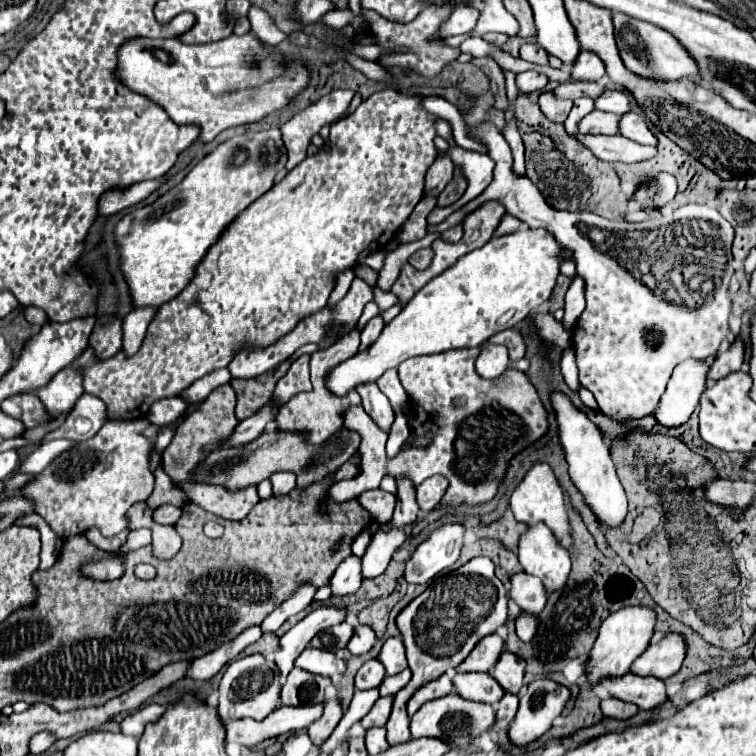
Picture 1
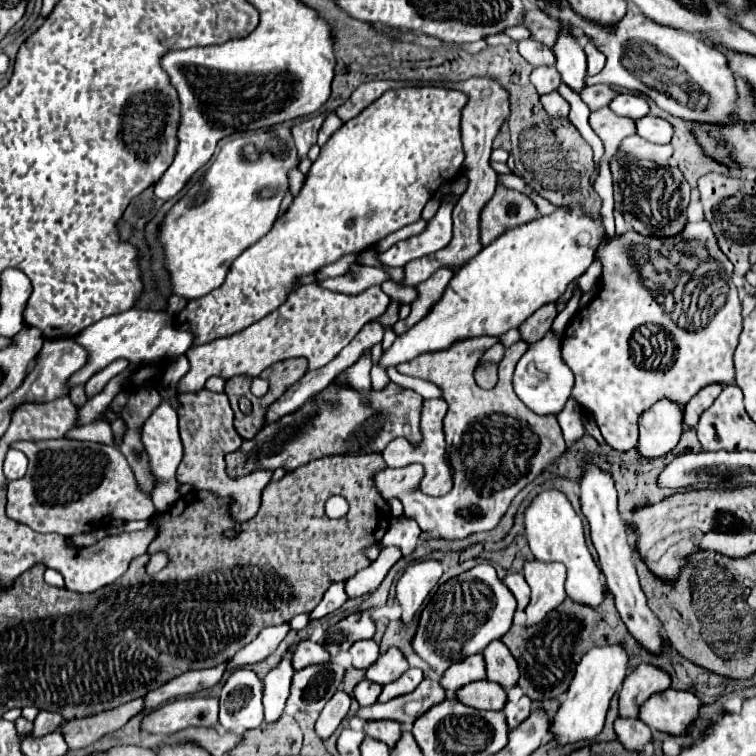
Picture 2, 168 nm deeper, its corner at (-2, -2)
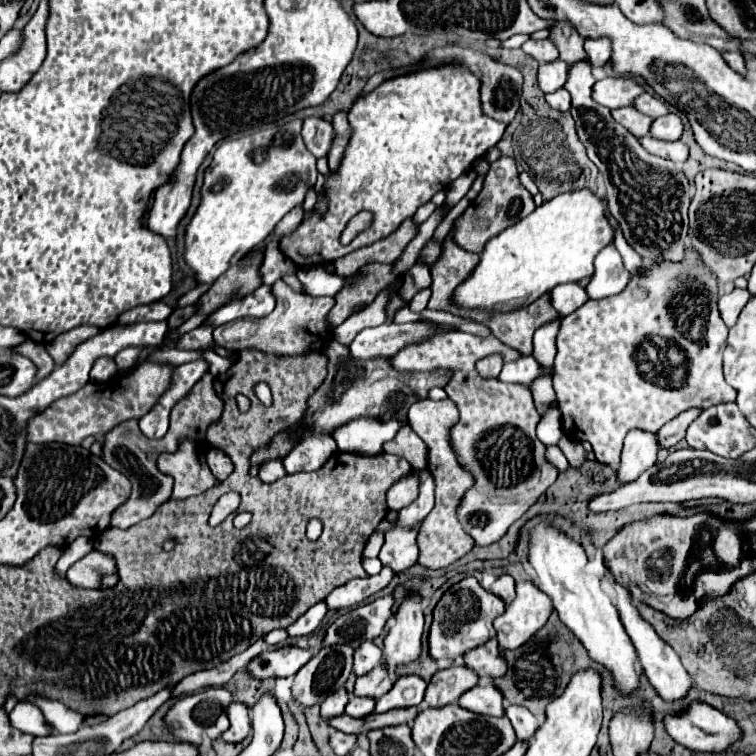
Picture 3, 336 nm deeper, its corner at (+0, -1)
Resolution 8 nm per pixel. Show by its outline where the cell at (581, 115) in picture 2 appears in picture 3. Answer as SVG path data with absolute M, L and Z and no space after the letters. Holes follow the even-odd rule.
M608 211L606 216L608 216L608 220L610 220L612 228L614 228L614 244L616 244L616 250L620 252L620 256L622 256L622 260L624 260L626 270L628 270L628 272L636 272L638 268L642 268L642 258L640 258L640 256L634 252L634 248L626 242L626 238L624 238L624 234L622 234L618 222L614 220L614 216Z

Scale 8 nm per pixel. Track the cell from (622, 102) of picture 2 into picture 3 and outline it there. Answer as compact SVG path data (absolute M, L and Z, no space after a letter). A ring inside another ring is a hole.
M640 94L636 100L634 100L634 108L650 118L658 118L658 116L664 116L668 114L668 106L666 102L662 102L660 98L652 96L652 94Z

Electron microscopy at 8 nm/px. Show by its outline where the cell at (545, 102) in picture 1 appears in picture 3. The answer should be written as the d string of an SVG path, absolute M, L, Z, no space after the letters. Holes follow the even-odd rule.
M560 88L560 90L552 92L552 94L546 94L546 102L550 102L550 106L560 110L560 112L570 110L570 94L564 88Z

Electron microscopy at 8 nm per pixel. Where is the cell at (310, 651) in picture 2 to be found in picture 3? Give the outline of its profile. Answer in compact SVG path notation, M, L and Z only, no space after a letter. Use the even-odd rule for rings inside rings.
M282 646L276 650L266 650L254 662L250 662L248 670L256 678L286 678L294 676L308 660L312 658L310 648L300 648L300 646Z

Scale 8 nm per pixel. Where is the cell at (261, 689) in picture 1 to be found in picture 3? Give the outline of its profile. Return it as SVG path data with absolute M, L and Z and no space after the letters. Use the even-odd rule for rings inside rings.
M232 702L228 708L228 720L230 720L230 728L222 734L222 738L226 742L242 742L248 734L250 734L250 708L244 702Z

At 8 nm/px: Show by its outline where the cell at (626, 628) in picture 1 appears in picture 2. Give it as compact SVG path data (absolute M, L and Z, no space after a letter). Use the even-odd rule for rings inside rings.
M620 645L594 647L582 657L580 665L576 667L574 679L566 691L566 697L562 699L560 709L556 711L550 723L550 733L556 747L564 747L578 741L592 741L596 735L600 735L606 721L610 699L614 697L614 693L626 677L626 667L628 653Z

